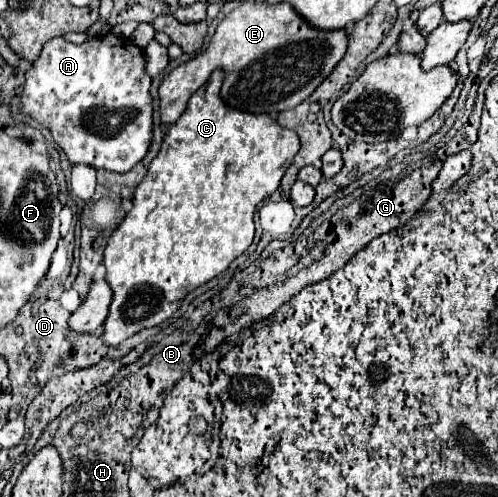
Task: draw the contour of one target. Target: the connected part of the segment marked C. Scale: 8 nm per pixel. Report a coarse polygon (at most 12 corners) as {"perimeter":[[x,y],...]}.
{"perimeter":[[190,98],[108,238],[102,340],[168,320],[252,244],[300,150]]}

